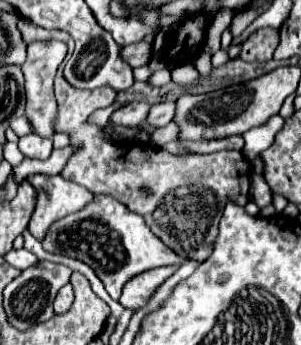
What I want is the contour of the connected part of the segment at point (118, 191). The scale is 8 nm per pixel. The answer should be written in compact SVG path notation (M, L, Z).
M22 17L19 19L17 26L27 43L35 40L57 39L64 40L68 48L65 60L57 69L54 79L54 94L57 97L57 105L59 105L57 119L55 119L55 133L67 133L69 139L71 139L71 145L75 147L75 151L69 157L67 165L63 167L61 175L67 177L67 179L73 179L75 183L87 187L93 193L111 195L117 201L121 201L129 211L143 215L149 229L167 247L171 247L177 255L181 255L185 259L205 261L213 251L213 245L215 245L215 239L217 239L217 225L219 225L219 219L221 219L221 211L225 209L225 203L233 201L233 203L244 206L249 201L251 181L249 181L249 161L245 159L245 155L241 151L217 151L217 153L211 153L211 155L185 155L185 157L179 157L179 155L161 151L161 149L157 149L153 145L145 145L145 143L137 143L137 141L131 141L131 143L107 141L105 135L101 135L103 127L101 125L89 125L87 117L93 111L101 109L101 107L113 105L115 99L117 99L117 91L113 91L111 87L99 87L99 89L93 89L93 91L83 91L83 89L77 89L77 87L67 83L63 70L75 48L75 43L69 33L37 27Z

